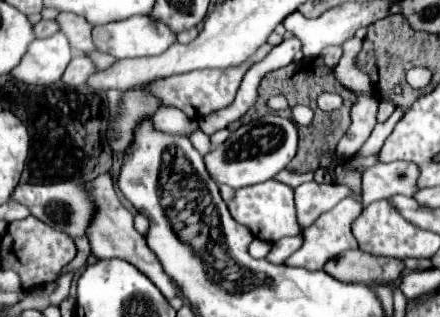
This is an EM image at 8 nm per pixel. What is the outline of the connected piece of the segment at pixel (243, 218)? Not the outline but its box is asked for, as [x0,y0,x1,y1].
[229,180,301,242]

